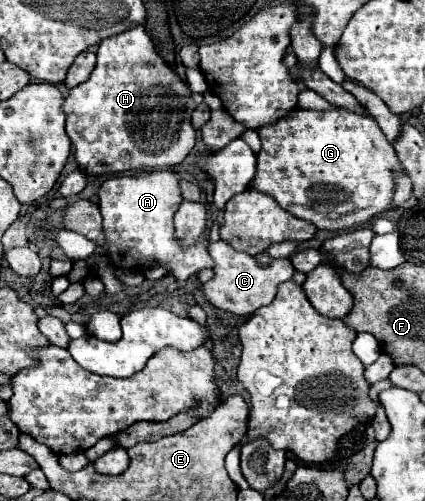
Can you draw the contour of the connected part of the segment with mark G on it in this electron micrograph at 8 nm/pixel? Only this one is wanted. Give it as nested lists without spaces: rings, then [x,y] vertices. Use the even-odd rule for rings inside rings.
[[[294,109],[272,125],[258,129],[262,149],[258,153],[258,171],[252,181],[252,189],[274,197],[282,209],[294,213],[294,217],[314,223],[318,229],[338,231],[348,227],[360,227],[380,213],[388,211],[390,195],[394,193],[394,173],[402,167],[394,147],[382,135],[378,123],[372,117],[350,113],[344,109],[306,111]]]

